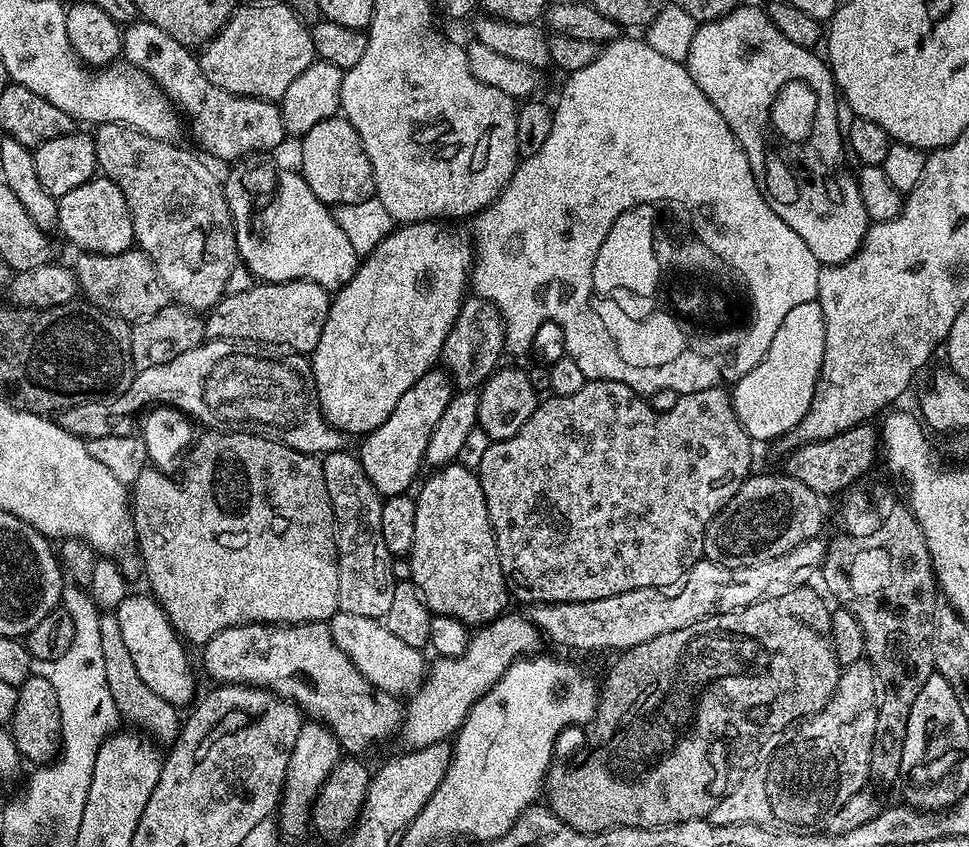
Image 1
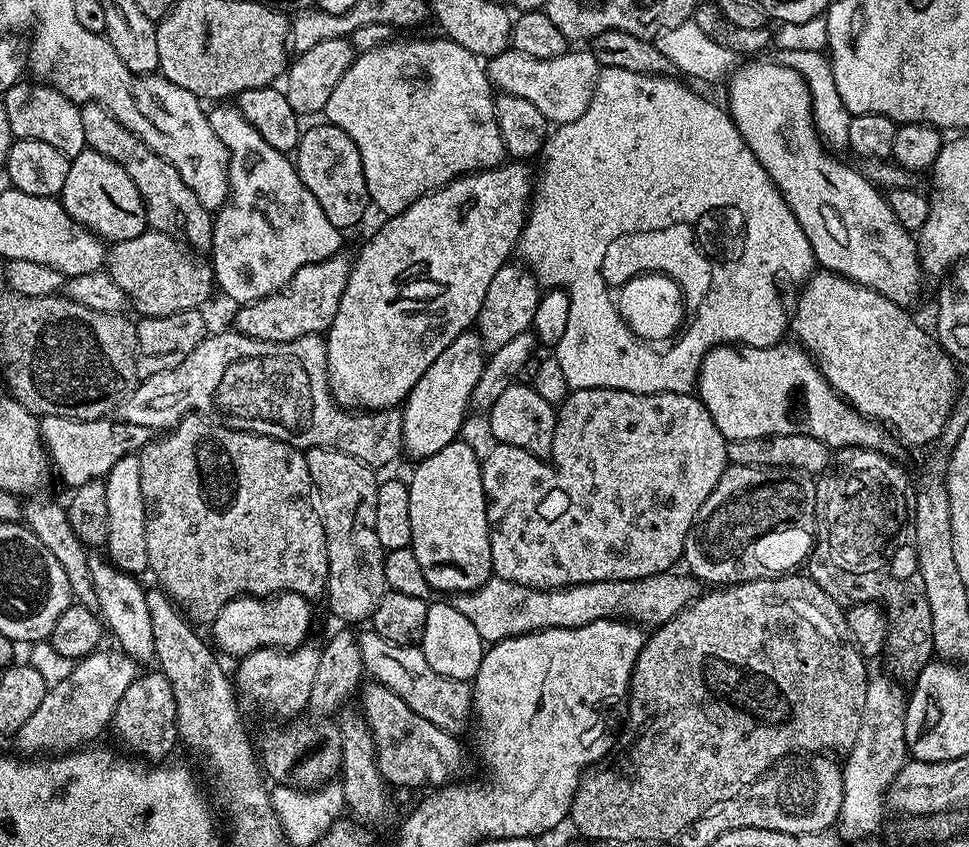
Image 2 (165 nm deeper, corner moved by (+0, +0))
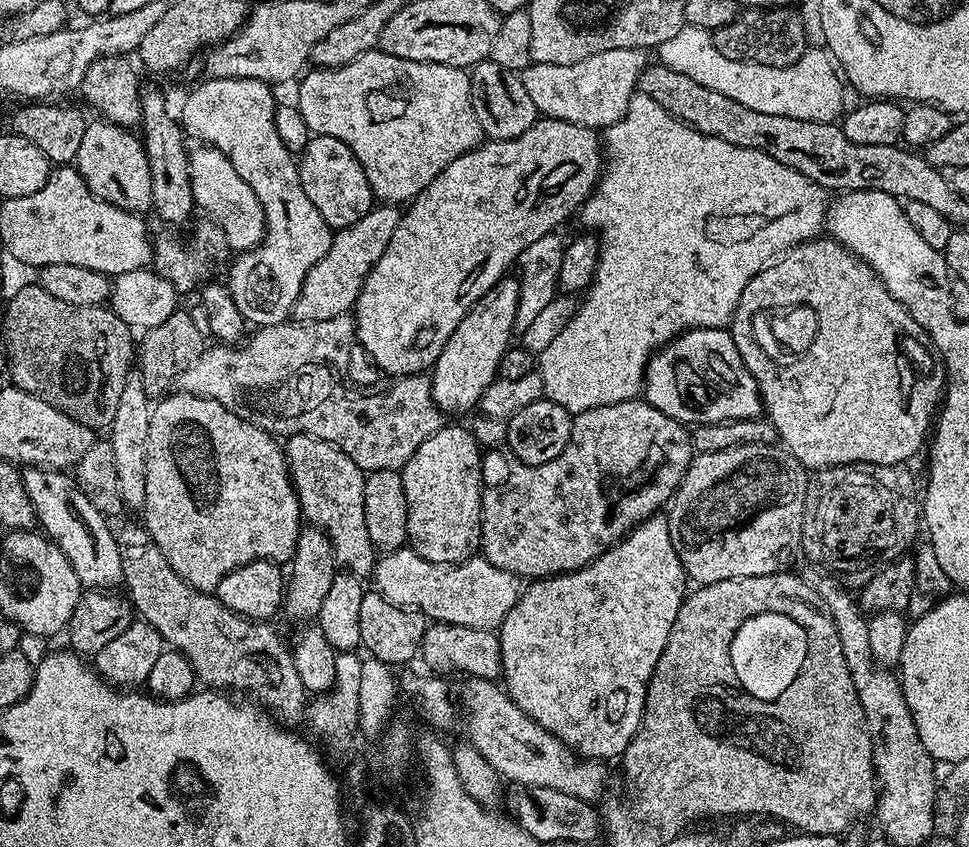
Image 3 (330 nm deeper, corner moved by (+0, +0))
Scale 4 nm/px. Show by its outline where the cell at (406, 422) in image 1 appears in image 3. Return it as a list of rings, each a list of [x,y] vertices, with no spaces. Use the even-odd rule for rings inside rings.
[[[506,274],[458,322],[450,342],[438,354],[435,364],[430,369],[432,397],[445,414],[468,412],[479,405],[482,394],[498,378],[502,354],[513,343],[518,314],[518,294],[520,282],[515,275]]]

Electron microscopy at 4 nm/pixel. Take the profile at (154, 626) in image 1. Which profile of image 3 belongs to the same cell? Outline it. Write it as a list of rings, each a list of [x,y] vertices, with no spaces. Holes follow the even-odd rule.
[[[55,468],[23,469],[26,494],[30,494],[30,502],[36,511],[36,518],[43,535],[66,554],[70,566],[78,574],[81,587],[88,590],[110,590],[123,581],[122,554],[117,533],[112,532],[109,521],[94,506],[90,506],[90,498],[82,494],[76,485],[75,475]]]

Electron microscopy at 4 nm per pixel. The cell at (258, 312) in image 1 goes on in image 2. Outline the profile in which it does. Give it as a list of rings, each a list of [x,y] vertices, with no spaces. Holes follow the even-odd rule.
[[[337,254],[329,260],[302,266],[287,288],[273,296],[256,300],[253,304],[239,305],[235,309],[235,331],[255,340],[269,340],[275,344],[327,333],[328,327],[334,322],[334,314],[338,314],[338,302],[342,302],[352,265],[351,259],[347,260],[344,254]]]

